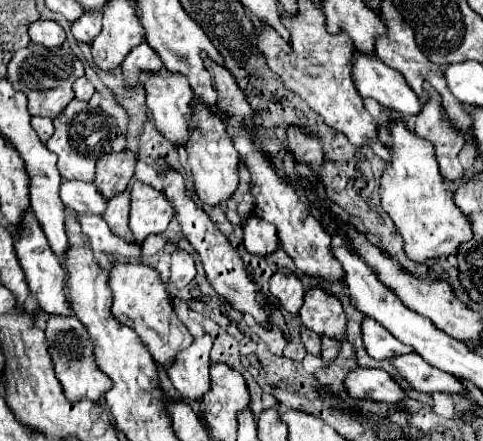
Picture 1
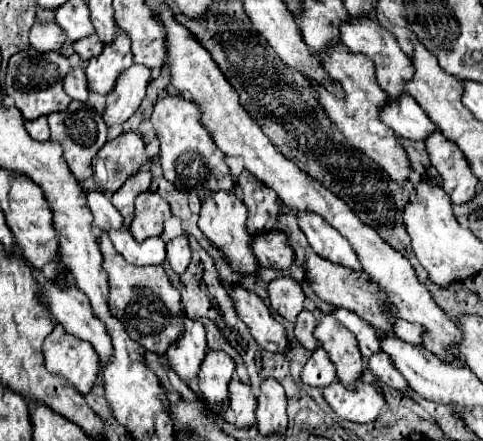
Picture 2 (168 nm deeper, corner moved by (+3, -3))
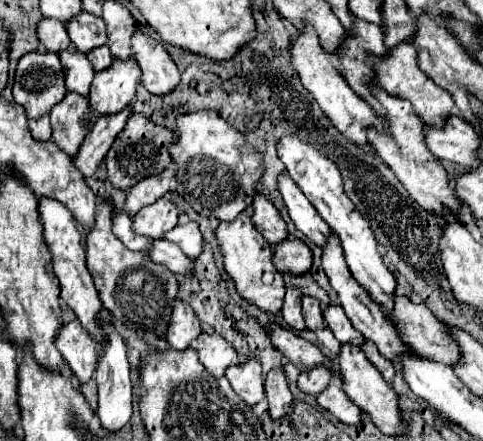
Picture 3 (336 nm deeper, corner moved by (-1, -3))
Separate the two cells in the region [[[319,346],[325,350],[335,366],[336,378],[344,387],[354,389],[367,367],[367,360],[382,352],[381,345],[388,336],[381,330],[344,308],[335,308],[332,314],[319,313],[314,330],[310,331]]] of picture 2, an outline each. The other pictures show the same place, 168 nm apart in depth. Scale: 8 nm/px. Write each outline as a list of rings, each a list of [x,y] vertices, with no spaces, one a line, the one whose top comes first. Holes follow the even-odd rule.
[[[335,308],[332,314],[343,326],[345,326],[357,340],[359,352],[367,361],[373,355],[382,352],[381,345],[388,336],[381,330],[375,329],[373,325],[358,317],[356,313],[344,308]]]
[[[319,313],[314,330],[310,331],[335,366],[336,378],[344,387],[354,389],[367,367],[354,335],[334,317]]]

